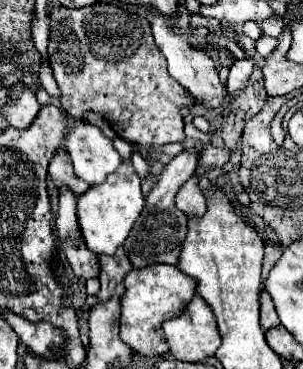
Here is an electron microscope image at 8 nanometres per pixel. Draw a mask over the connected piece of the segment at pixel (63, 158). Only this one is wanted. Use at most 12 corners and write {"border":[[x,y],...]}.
{"border":[[57,153],[48,173],[58,189],[67,185],[77,196],[90,187],[70,170],[68,153]]}

